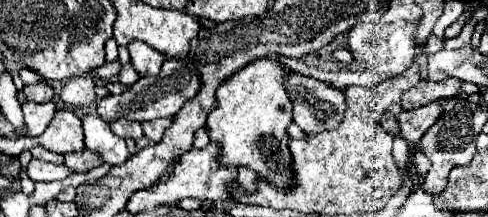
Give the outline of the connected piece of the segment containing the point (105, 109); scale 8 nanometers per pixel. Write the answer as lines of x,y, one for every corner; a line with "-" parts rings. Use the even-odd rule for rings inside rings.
188,57
186,59
166,59
158,77
142,77
122,95
104,97
102,101
98,101
96,111
108,123
112,123
118,117
126,117
126,119
140,121
140,123
152,121
158,117
176,115
184,107
186,101
190,101
192,97
198,95
200,89
202,89
200,71
194,67
194,63

